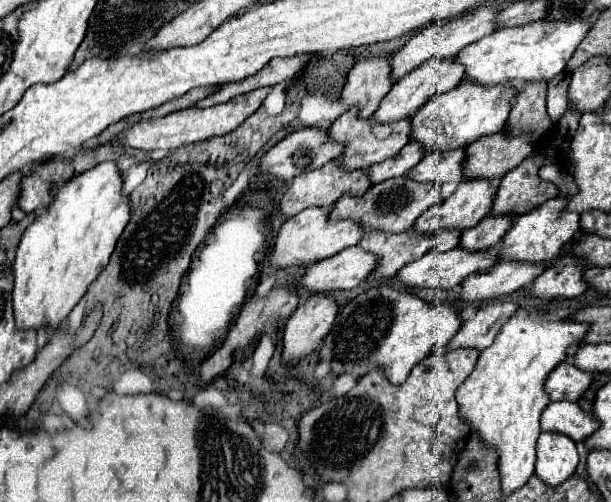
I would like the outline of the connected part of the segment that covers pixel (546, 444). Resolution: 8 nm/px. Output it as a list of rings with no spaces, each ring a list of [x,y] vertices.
[[[541,432],[537,440],[537,464],[535,474],[549,486],[559,486],[577,468],[579,454],[575,442],[563,434]]]

